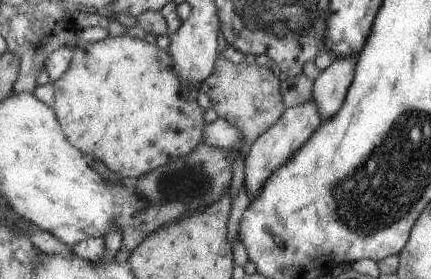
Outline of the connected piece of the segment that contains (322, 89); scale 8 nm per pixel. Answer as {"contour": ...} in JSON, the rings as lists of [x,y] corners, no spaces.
{"contour":[[[356,54],[336,57],[313,80],[311,94],[316,103],[316,109],[320,111],[322,123],[330,120],[330,117],[340,109],[354,77],[356,58]]]}

